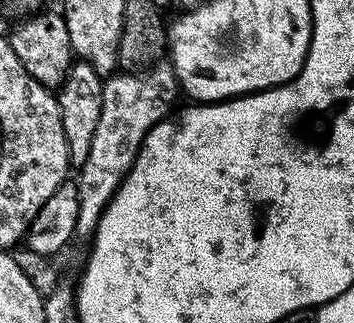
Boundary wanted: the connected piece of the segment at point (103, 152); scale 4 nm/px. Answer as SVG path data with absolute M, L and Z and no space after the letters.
M157 62L139 74L113 74L104 80L102 114L98 114L90 154L86 154L86 162L78 169L80 180L75 181L78 190L77 237L88 238L96 231L100 216L132 169L146 134L169 115L168 103L175 98L176 92L178 96L178 81L168 62Z

